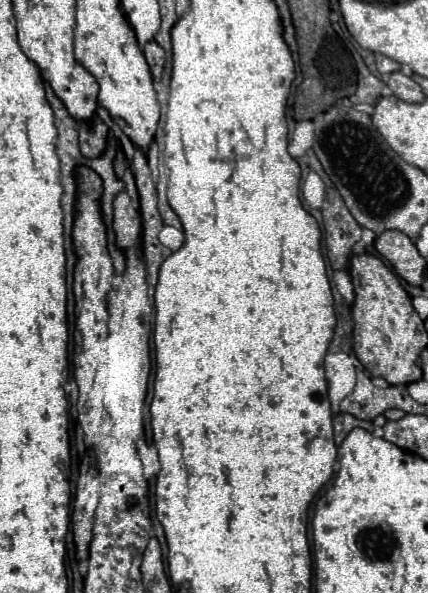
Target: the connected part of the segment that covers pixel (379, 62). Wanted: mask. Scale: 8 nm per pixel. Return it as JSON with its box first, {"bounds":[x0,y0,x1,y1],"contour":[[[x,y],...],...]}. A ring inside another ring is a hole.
{"bounds":[376,55,400,75],"contour":[[[376,55],[376,67],[378,67],[378,71],[382,73],[382,75],[388,75],[388,73],[394,73],[394,71],[398,71],[400,69],[400,63],[396,63],[396,61],[392,61],[392,59],[388,59],[388,57],[384,57],[384,55]]]}

